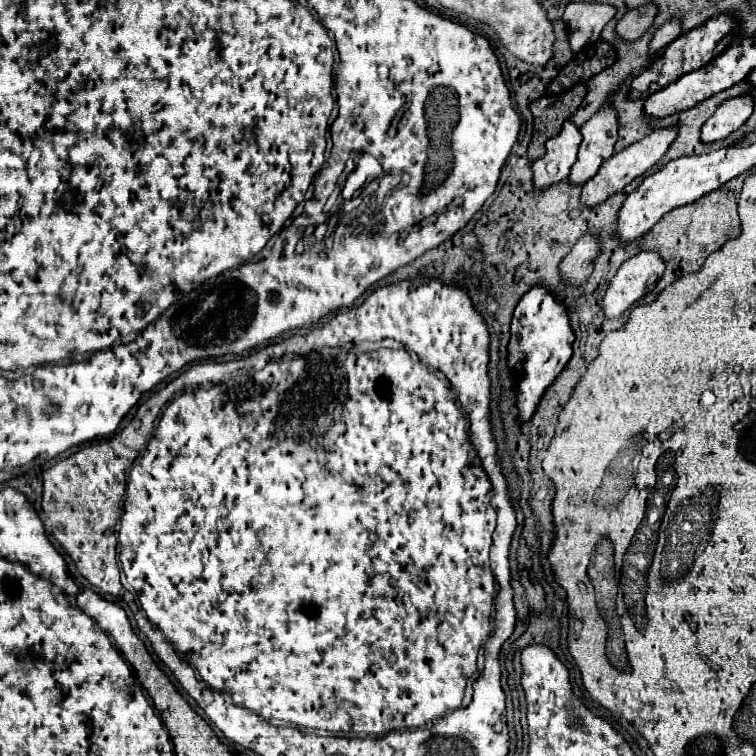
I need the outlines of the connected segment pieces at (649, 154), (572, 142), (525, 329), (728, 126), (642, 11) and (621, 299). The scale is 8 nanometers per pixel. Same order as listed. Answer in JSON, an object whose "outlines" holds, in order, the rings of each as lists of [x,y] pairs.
{"outlines":[[[[679,124],[669,126],[669,128],[659,128],[659,130],[653,130],[649,136],[645,136],[643,140],[637,140],[631,146],[623,148],[621,152],[615,152],[611,158],[607,158],[601,164],[599,172],[585,182],[583,192],[581,192],[581,202],[591,208],[591,206],[605,202],[605,198],[613,196],[613,192],[621,192],[629,182],[633,182],[637,176],[641,176],[643,172],[647,172],[653,164],[657,164],[661,160],[661,156],[669,150],[669,146],[677,138],[677,134],[679,134]]],[[[567,120],[563,124],[563,130],[547,142],[547,154],[533,162],[533,184],[537,190],[569,176],[569,170],[577,160],[581,140],[583,136],[579,128],[571,120]]],[[[543,284],[533,286],[517,304],[513,322],[511,322],[511,340],[509,340],[509,368],[517,368],[523,360],[523,370],[519,374],[517,384],[517,406],[519,420],[531,420],[535,406],[539,404],[545,388],[559,376],[565,364],[571,358],[571,344],[575,340],[573,328],[569,324],[569,310],[563,302],[559,302],[551,290]]],[[[751,94],[735,96],[719,104],[715,114],[703,124],[701,128],[701,140],[703,142],[715,142],[727,138],[733,130],[745,124],[745,120],[753,114],[753,98]]],[[[643,4],[639,8],[629,10],[617,22],[617,34],[625,40],[637,40],[637,36],[643,36],[643,32],[653,24],[655,14],[657,14],[655,4]]],[[[639,252],[623,262],[611,280],[603,298],[603,308],[609,318],[621,316],[633,302],[651,292],[665,272],[665,262],[657,252]]]]}

